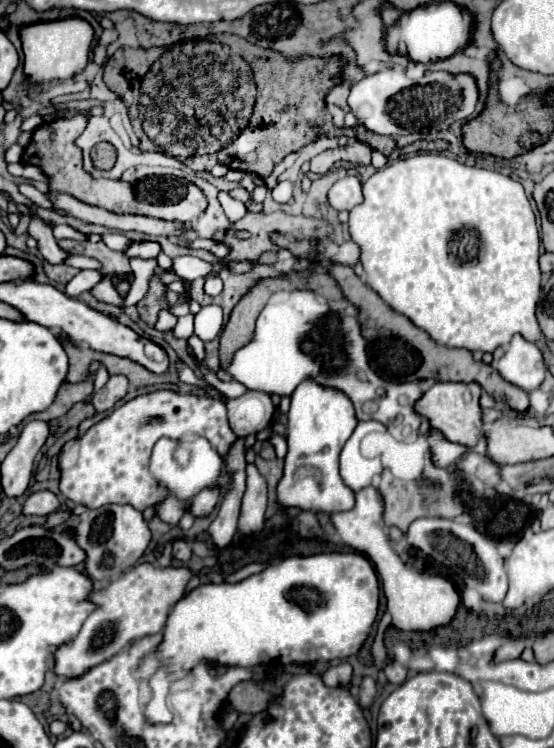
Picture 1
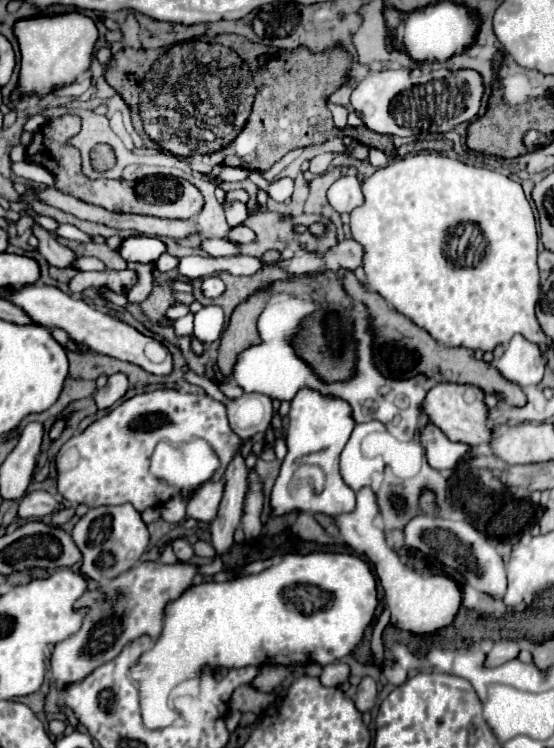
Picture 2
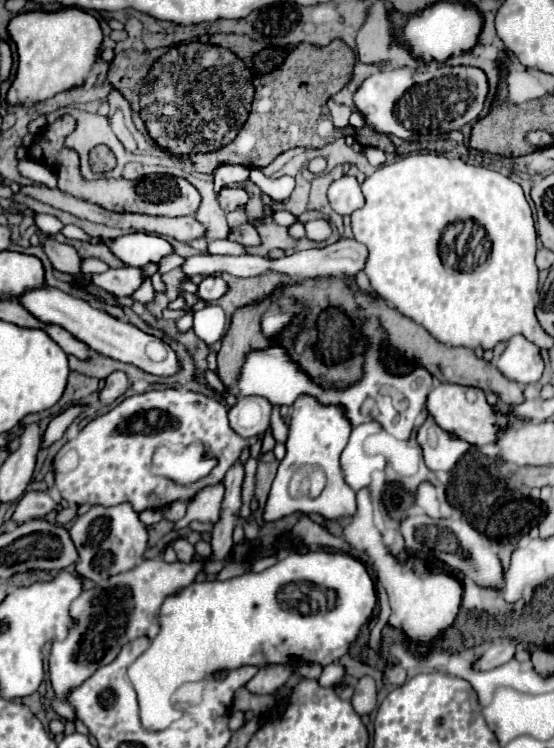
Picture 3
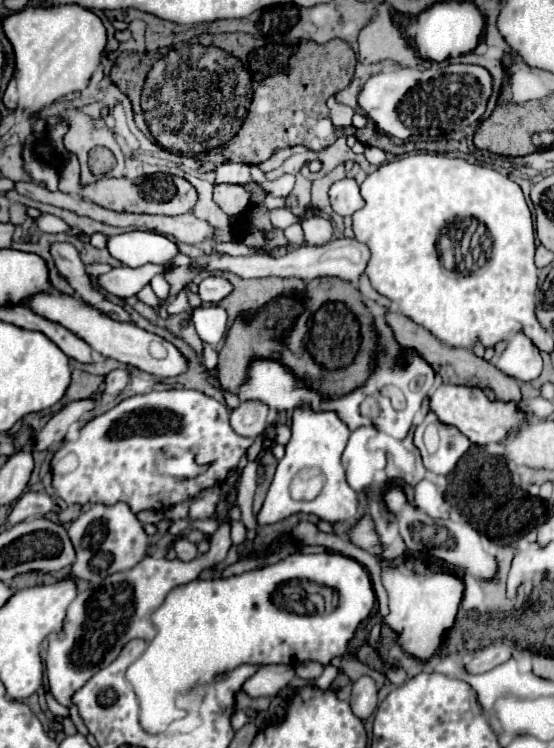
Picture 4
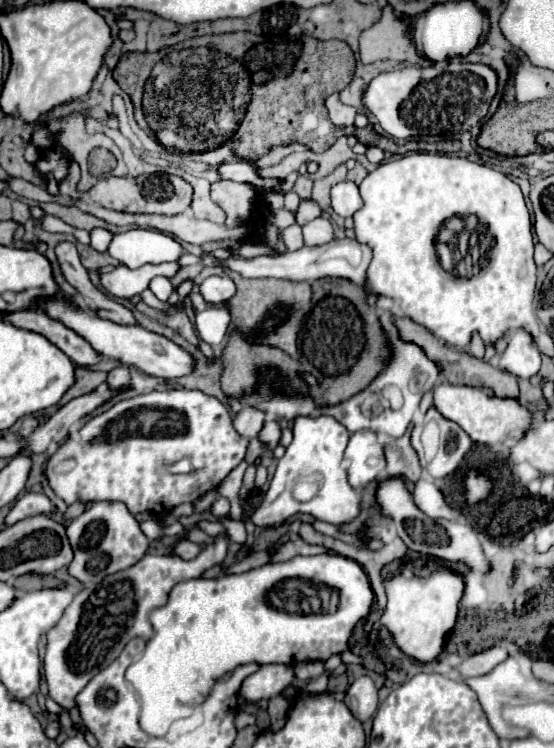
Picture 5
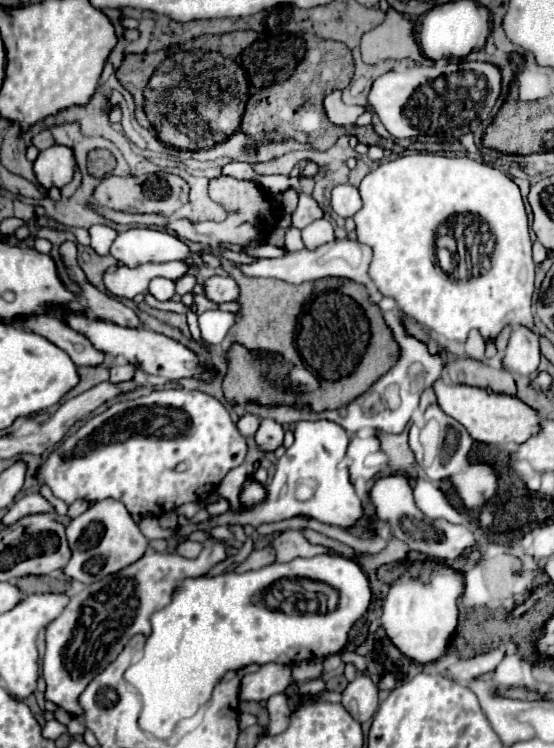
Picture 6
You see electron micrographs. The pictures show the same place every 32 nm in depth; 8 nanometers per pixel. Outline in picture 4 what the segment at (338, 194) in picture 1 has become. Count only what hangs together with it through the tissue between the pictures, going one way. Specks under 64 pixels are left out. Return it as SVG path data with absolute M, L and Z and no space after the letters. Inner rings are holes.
M342 178L330 186L330 204L332 210L340 216L352 216L356 210L364 206L360 196L360 188L354 178Z

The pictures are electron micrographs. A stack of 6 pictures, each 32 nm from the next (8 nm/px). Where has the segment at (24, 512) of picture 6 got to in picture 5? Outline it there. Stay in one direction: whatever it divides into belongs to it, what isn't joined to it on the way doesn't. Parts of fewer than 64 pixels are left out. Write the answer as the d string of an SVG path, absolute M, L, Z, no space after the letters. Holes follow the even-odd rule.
M28 492L24 494L22 498L18 498L12 506L12 510L8 512L6 516L6 524L12 526L24 518L30 518L30 516L38 516L38 514L50 514L54 510L54 504L50 502L50 498L40 492L40 494L34 494L34 492Z

